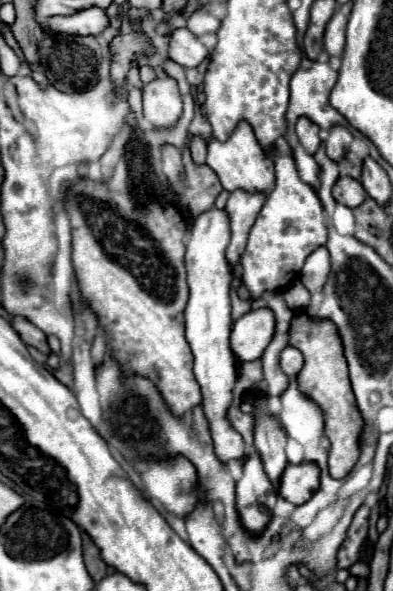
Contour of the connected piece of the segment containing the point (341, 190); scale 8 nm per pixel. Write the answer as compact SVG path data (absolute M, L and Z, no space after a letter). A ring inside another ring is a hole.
M340 177L334 183L332 197L336 199L336 203L354 209L354 207L362 205L362 201L366 199L366 191L362 189L362 183L360 181L354 181L352 177Z

